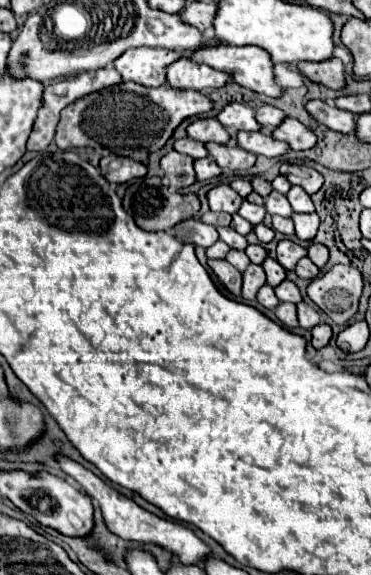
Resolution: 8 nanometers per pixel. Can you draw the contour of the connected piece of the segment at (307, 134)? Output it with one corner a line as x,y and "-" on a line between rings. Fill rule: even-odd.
287,118
275,132
273,132
273,138
277,140
283,140
291,146
291,150
309,150
315,146
317,142
317,136
313,130
305,128
299,120
293,120
293,118

